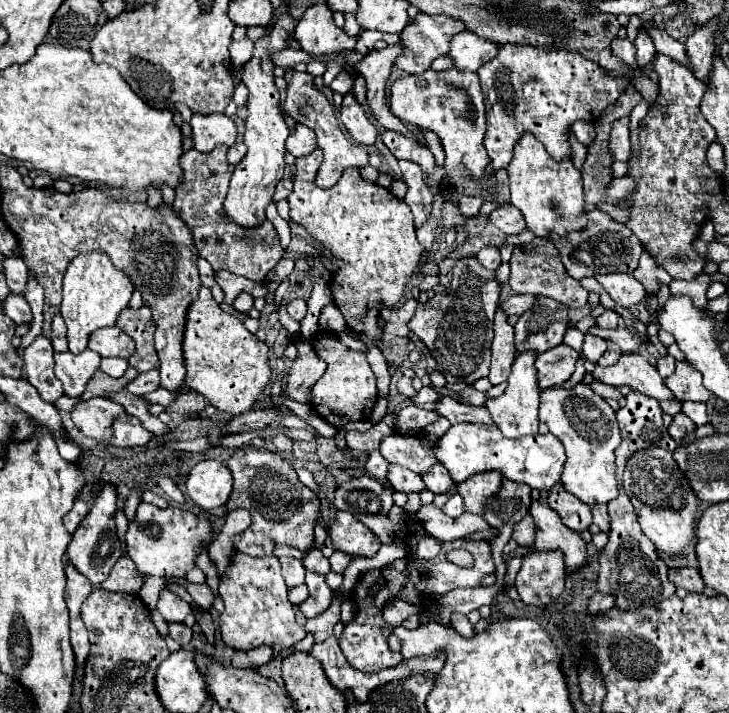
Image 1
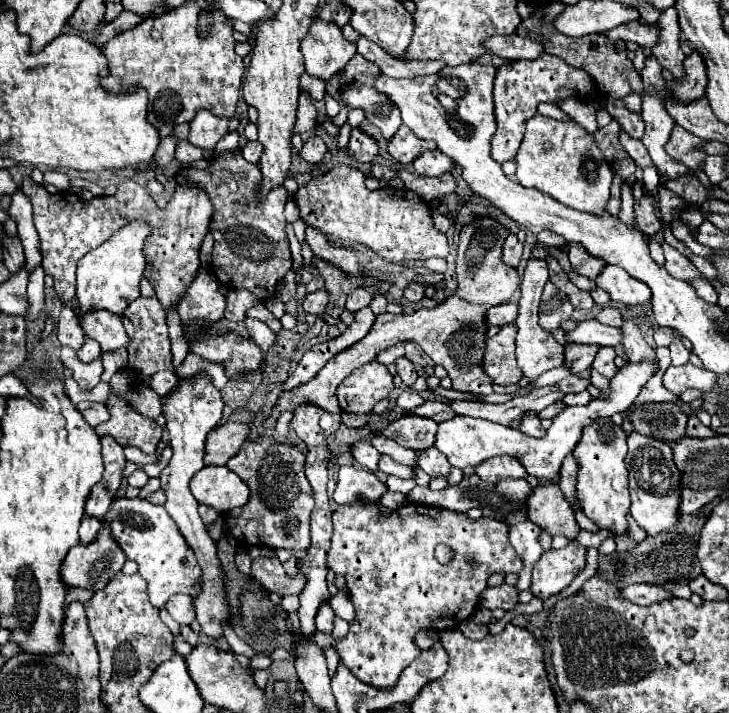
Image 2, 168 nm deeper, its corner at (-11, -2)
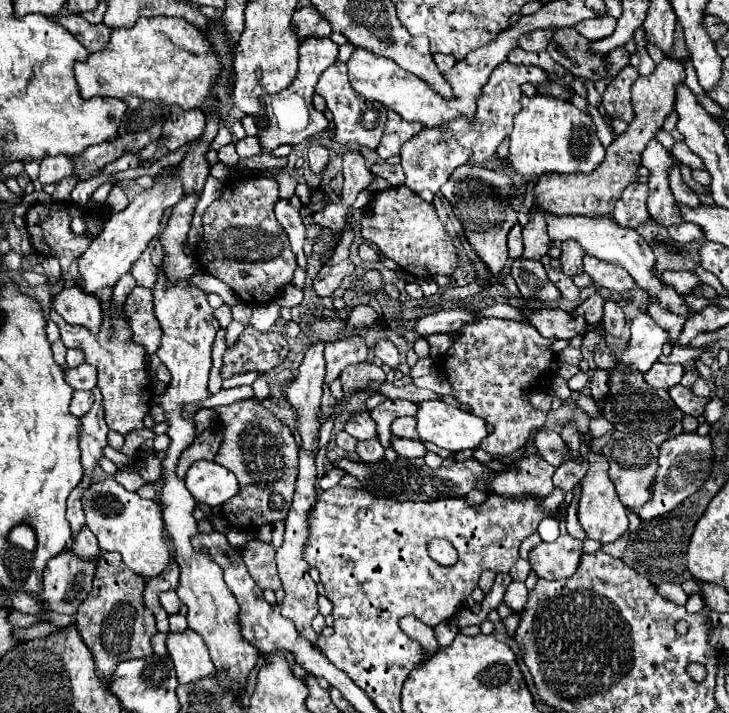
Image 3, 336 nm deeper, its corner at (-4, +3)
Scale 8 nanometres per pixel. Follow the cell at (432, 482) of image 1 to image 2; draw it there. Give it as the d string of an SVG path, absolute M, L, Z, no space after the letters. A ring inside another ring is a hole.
M428 447L422 451L418 467L422 471L426 471L430 477L448 477L450 469L452 469L448 459L436 447Z

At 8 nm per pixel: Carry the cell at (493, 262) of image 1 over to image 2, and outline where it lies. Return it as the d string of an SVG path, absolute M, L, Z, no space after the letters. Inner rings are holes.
M508 235L502 247L502 263L510 267L518 267L522 257L522 243L516 239L516 235Z

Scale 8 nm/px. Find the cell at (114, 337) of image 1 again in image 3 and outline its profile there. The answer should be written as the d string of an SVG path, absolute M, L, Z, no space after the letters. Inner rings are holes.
M71 286L63 288L51 302L51 308L61 314L69 324L79 324L89 328L91 332L97 332L101 328L101 304L97 298L87 296L81 292L81 288Z

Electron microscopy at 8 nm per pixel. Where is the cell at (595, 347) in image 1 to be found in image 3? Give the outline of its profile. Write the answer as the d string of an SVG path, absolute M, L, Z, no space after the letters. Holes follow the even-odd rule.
M595 370L593 372L589 388L591 388L591 398L595 402L601 402L607 396L607 378L609 378L609 374L605 370Z

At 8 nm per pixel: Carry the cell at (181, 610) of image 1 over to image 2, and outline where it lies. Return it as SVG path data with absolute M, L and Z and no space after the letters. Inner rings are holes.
M172 595L166 603L168 613L172 615L172 619L180 625L192 625L192 621L196 619L196 611L194 611L194 597L188 595Z

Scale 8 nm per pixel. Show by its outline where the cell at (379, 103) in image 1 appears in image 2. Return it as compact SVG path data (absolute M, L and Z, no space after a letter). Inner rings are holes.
M354 55L354 57L348 61L348 65L346 65L336 77L332 77L332 79L326 81L326 91L328 91L336 101L348 103L348 107L362 107L362 109L366 111L366 119L368 119L372 125L380 127L382 135L384 135L386 139L390 139L390 137L400 129L402 119L400 119L400 111L396 109L396 105L392 105L392 101L390 101L384 93L378 93L376 87L374 87L376 77L380 77L380 75L382 75L382 71L380 71L380 67L378 67L376 63L364 59L362 55Z

